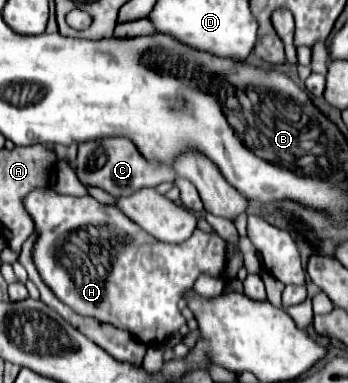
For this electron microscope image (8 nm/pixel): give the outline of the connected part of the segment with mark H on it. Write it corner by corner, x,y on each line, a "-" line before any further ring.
35,188
25,196
23,202
35,222
37,232
31,256
41,280
49,286
49,290
75,314
91,316
99,322
109,322
115,328
129,332
145,346
155,348
165,344
173,332
179,332
179,328
187,324
177,304
183,294
193,288
201,274
213,278
225,274
227,248
225,240
217,232
203,232
197,228
187,242
165,244
151,238
145,230
139,230
139,226
131,222
121,210
103,206
93,196
61,196
51,188

